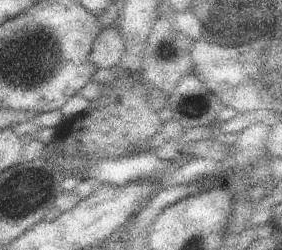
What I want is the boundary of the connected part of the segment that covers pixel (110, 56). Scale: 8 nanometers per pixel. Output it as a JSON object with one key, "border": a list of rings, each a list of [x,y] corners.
{"border":[[[107,25],[94,40],[88,59],[95,70],[116,68],[122,59],[124,49],[124,41],[120,37],[118,27]]]}

